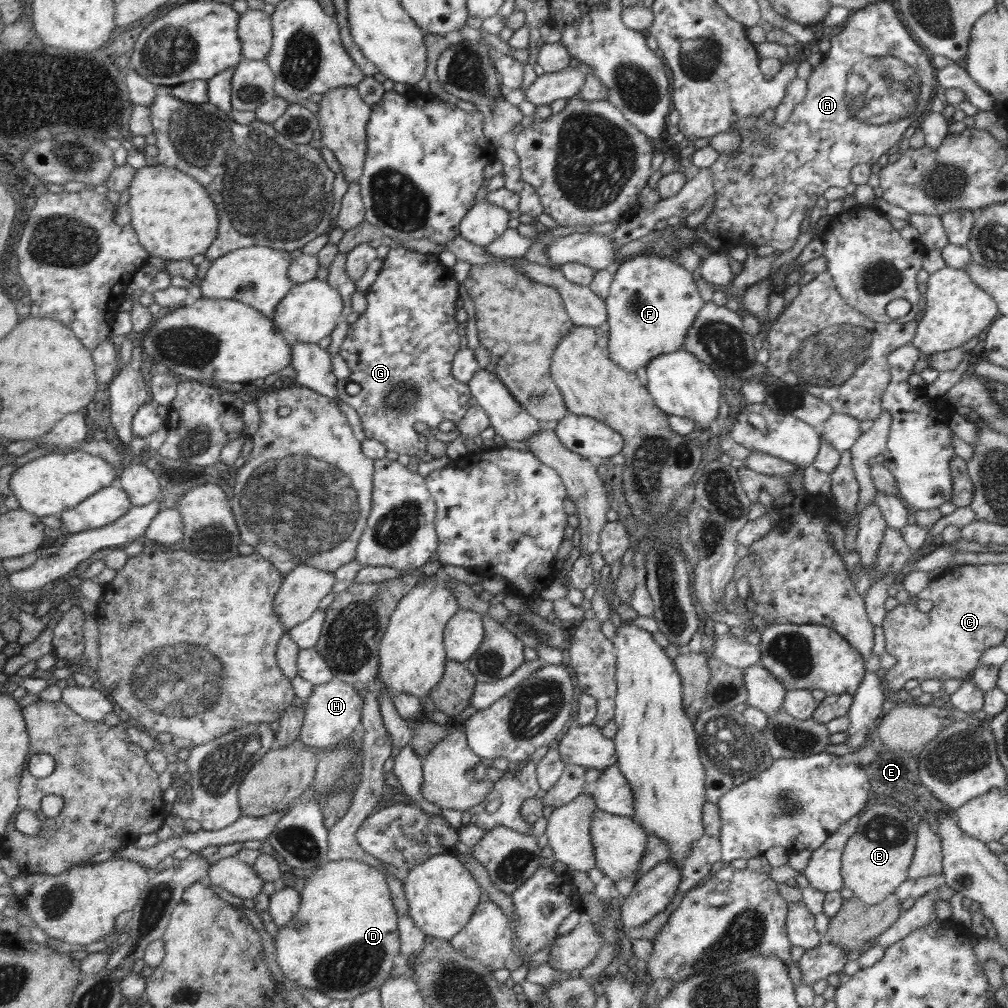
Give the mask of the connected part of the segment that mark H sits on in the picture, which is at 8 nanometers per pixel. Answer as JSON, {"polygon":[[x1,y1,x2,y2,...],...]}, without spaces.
{"polygon":[[333,678,326,684,318,685,312,690,312,696,305,703,304,722,299,734,299,740,309,749,324,749,338,744,345,738,352,737,355,728,359,726,364,703,363,691,354,685,342,683]]}

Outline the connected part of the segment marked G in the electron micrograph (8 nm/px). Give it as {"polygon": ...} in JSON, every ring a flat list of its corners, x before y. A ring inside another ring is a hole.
{"polygon":[[393,243,390,245,390,250,386,257,384,258,384,262,382,265,382,270,378,274,378,278,376,278,376,282,372,284,367,289,366,298,368,301,367,309,364,313,362,313,359,318,349,326,347,334,342,342,342,345,339,348,339,355,346,360,347,364,350,367,350,376,349,378,344,378,342,380,337,379,337,400,341,400,351,406,357,413,358,417,360,417,360,421,363,431,368,439,377,440,384,444,387,450,390,452,396,452,396,454,407,454,407,455,416,455,421,457,426,454,426,436,418,433,414,429,414,424,416,422,423,422,428,425,431,433,434,434,434,438,441,440,442,442,450,442,459,437,459,429,456,427,453,431,448,433,444,433,439,430,440,423,444,421,453,422,455,426,462,421,464,418,466,411,470,408,468,405,468,400,472,398,471,390,467,383,460,382,457,378,454,378,451,373,453,358,455,354,460,350,460,344,462,342,462,337,458,335,458,327,459,322,456,321,456,311,458,309,456,305,456,300,459,298,459,287,460,285,454,280,455,272,452,269,448,269,440,263,438,260,438,255,431,253,419,253,418,251,413,251,408,249,408,247,403,246,402,244],[349,382,356,382,356,384,360,384,361,390,356,395,348,395,346,393,346,385]]}

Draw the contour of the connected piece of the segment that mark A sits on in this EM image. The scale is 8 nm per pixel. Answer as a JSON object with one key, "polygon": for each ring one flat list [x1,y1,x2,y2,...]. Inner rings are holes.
{"polygon":[[876,1,850,12,843,25,844,30,830,37,831,48,828,54,824,55,823,61,818,66,813,67,810,77,807,78,807,91,804,100,794,107,790,118,784,124,780,126,775,125,773,121,767,121,762,115,742,117,733,124,732,127,735,128,736,133,742,137,740,154,719,154,718,160,710,166,712,177,714,177,714,189,716,189,714,207,711,210,711,214,706,218,706,221,693,228,695,237,691,243,691,248,693,243,699,243,714,253,729,252,731,247,739,244,758,247,772,246,775,250,780,251,792,248,796,244,798,236,800,236,802,221,806,218,806,215,811,214,812,207,825,194,824,191,830,187,845,189,851,184,851,171,856,164,868,164,870,167,877,164,878,159,882,155,888,153,890,148,902,140,908,126,912,124,918,125,920,120,928,114,931,96,935,94,935,87,937,86,937,78,935,77,937,69,931,63,930,55,917,43,914,36,909,32,909,29,901,20,897,9,889,1]]}

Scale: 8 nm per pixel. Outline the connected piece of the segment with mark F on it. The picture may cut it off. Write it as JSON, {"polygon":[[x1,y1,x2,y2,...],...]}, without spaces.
{"polygon":[[642,253,620,262,605,303,609,357,626,372,636,372,661,354,684,350,687,332,705,302,692,273,667,258]]}

